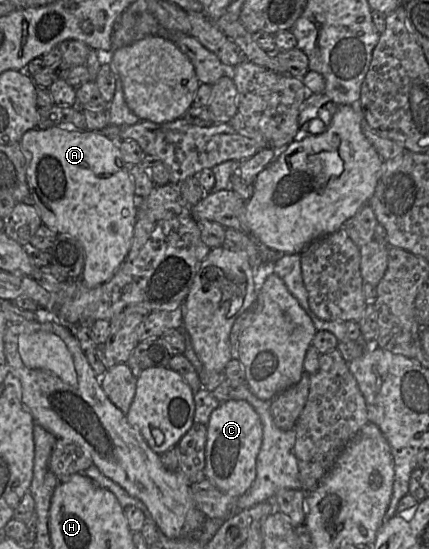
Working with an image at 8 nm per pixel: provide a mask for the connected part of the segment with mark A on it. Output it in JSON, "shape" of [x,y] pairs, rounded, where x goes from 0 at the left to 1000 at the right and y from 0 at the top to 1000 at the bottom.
{"shape":[[[140,226],[110,235],[65,237],[47,264],[61,290],[61,326],[98,406],[135,424],[159,424],[182,435],[198,457],[198,479],[186,512],[221,525],[259,508],[294,472],[312,430],[322,388],[322,361],[303,317],[303,302],[284,288],[277,266],[231,239],[179,235]]]}

